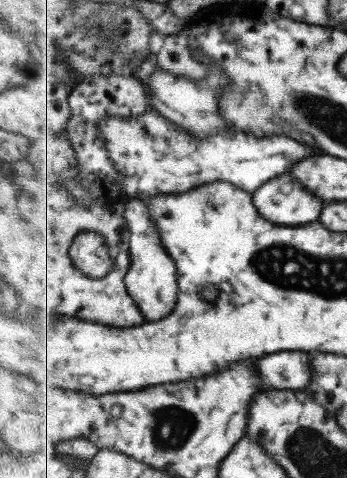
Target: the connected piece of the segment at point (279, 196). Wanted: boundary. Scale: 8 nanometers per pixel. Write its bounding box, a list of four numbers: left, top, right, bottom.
[253,172,326,226]

